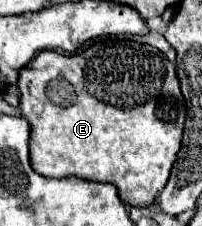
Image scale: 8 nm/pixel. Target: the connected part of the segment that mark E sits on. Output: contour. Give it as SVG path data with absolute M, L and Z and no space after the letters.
M122 38L96 42L82 54L72 56L50 50L40 52L20 70L18 92L20 114L32 126L30 162L38 174L48 178L76 176L90 182L114 184L124 204L140 208L148 208L160 196L180 150L186 116L186 104L180 92L176 70L162 52L152 46Z

